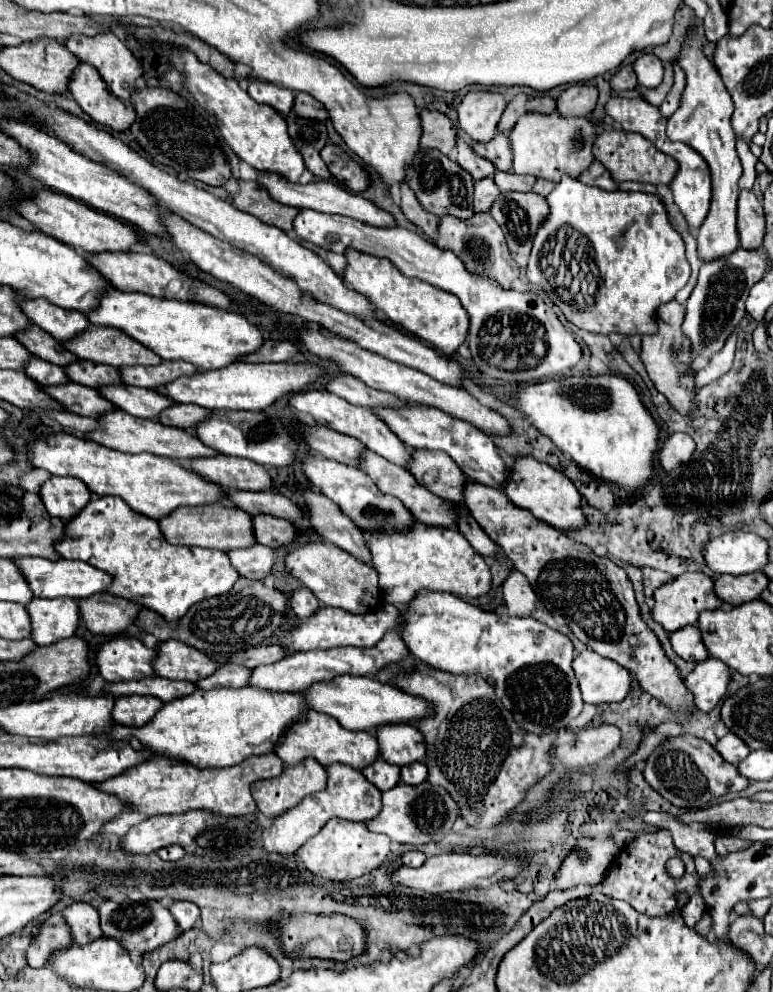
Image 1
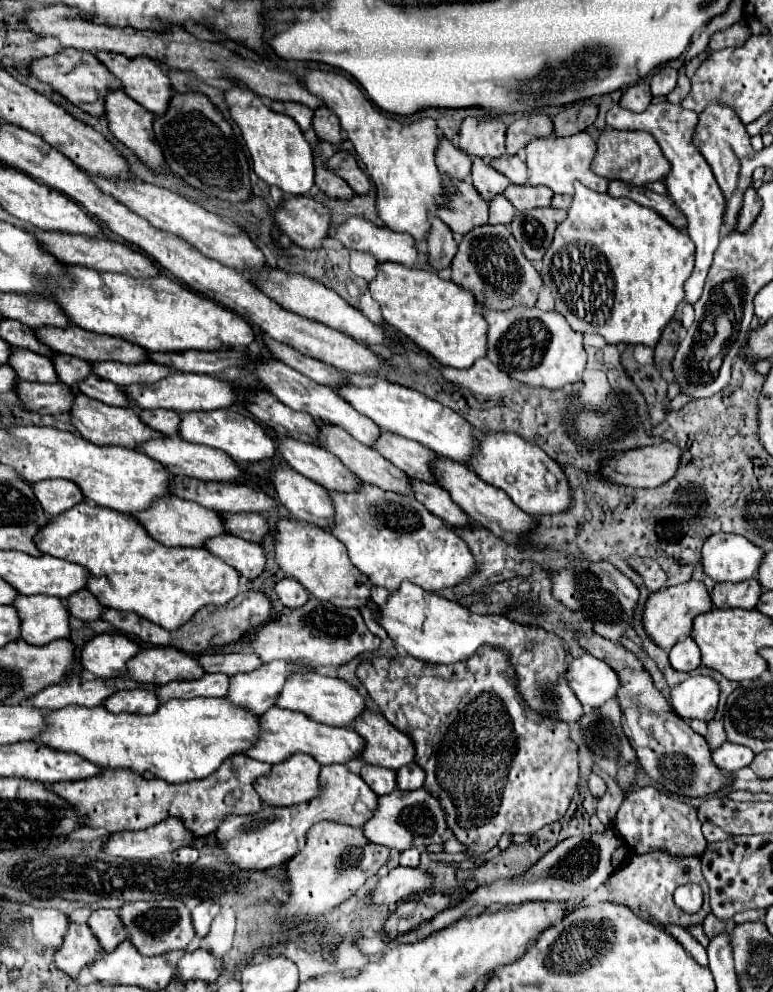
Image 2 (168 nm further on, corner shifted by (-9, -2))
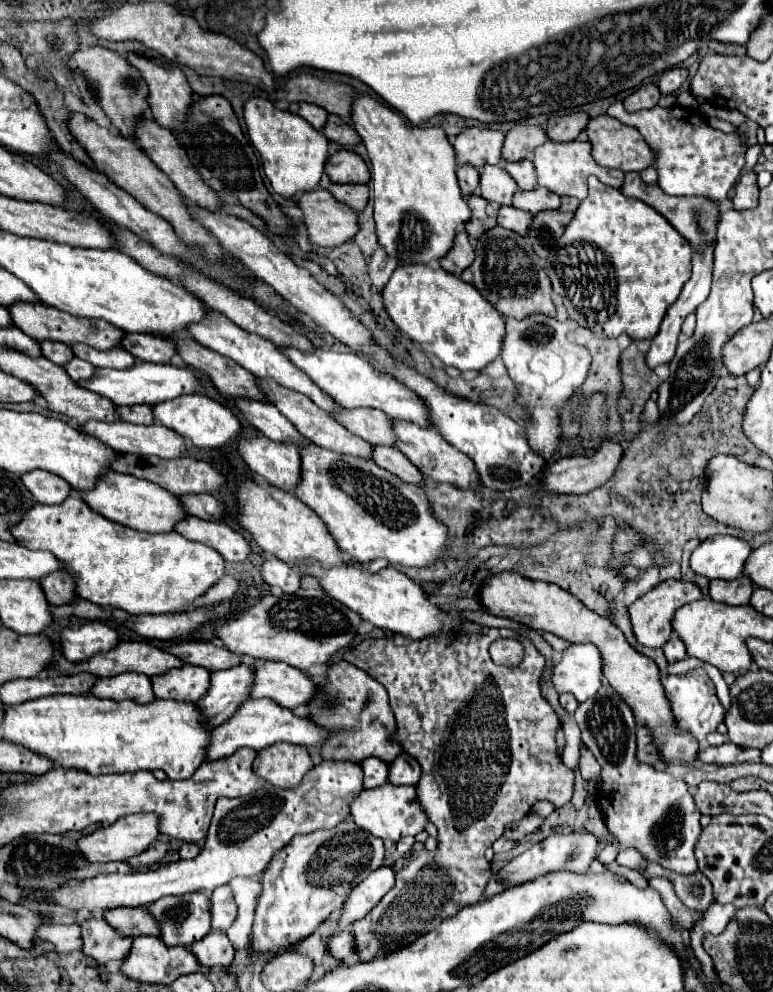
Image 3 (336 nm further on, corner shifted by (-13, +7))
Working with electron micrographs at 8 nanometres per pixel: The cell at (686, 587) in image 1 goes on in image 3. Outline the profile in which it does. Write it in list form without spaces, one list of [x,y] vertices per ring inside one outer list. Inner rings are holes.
[[[665,580],[659,586],[655,586],[651,592],[643,594],[641,598],[637,598],[631,606],[629,606],[629,616],[631,616],[631,624],[633,624],[633,632],[639,644],[649,646],[649,648],[661,648],[671,632],[673,632],[673,616],[675,612],[689,602],[701,600],[703,592],[697,584],[693,582],[685,582],[685,580]]]

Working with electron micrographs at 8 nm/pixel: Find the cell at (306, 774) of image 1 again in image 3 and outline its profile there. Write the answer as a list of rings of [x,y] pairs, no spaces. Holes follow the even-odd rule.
[[[291,744],[269,746],[267,750],[257,752],[253,762],[255,774],[279,788],[297,788],[313,766],[307,748]]]

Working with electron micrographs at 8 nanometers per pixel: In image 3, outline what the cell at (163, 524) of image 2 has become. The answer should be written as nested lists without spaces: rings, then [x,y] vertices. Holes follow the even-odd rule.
[[[109,472],[99,480],[99,484],[93,490],[81,492],[81,496],[95,512],[103,514],[105,518],[119,522],[119,524],[125,524],[125,526],[135,528],[135,530],[143,530],[143,532],[157,532],[157,534],[173,532],[175,522],[181,522],[183,518],[187,518],[177,494],[163,490],[155,482],[141,480],[141,478],[135,478],[131,474]]]

